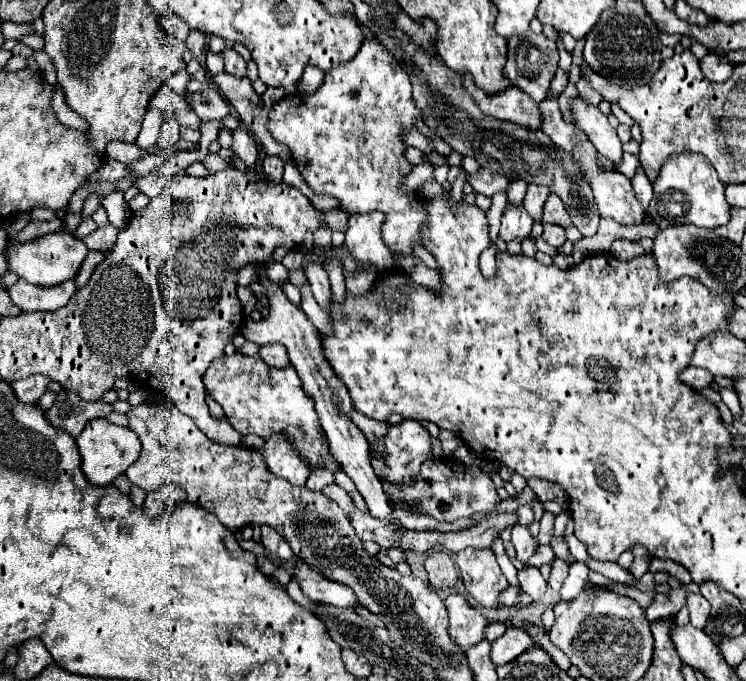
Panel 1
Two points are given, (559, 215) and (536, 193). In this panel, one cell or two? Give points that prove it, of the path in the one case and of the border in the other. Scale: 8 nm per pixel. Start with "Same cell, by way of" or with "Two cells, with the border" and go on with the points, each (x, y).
Two cells, with the border (541, 221), (544, 204), (546, 203), (546, 200), (551, 196), (551, 193)

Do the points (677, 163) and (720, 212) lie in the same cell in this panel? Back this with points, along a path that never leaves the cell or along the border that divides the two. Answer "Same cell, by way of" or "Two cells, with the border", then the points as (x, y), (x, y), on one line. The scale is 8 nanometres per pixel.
Same cell, by way of (685, 182)

